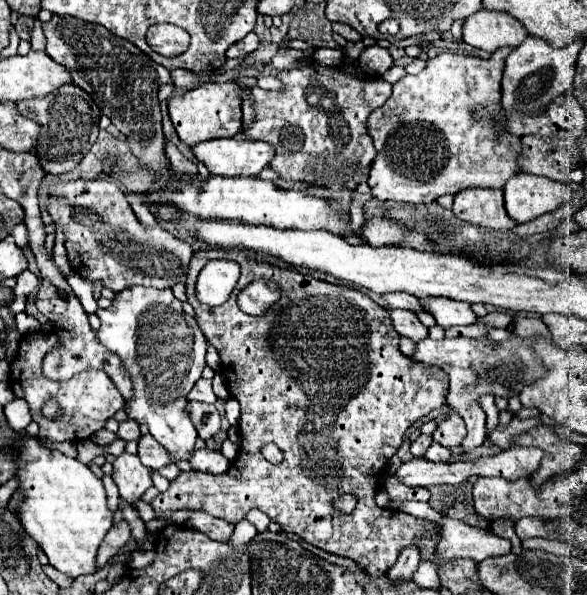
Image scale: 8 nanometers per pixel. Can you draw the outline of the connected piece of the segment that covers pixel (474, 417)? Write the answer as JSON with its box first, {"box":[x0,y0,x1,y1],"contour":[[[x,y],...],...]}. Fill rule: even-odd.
{"box":[414,337,546,451],"contour":[[[426,337],[416,345],[414,359],[426,365],[438,365],[450,375],[450,391],[446,397],[446,405],[452,407],[466,423],[468,435],[460,445],[464,451],[472,451],[486,441],[486,419],[478,403],[482,395],[508,399],[510,395],[520,395],[522,385],[534,385],[538,377],[546,377],[546,367],[538,361],[532,349],[532,341],[528,337],[512,337],[494,345],[466,337],[442,341]]]}

